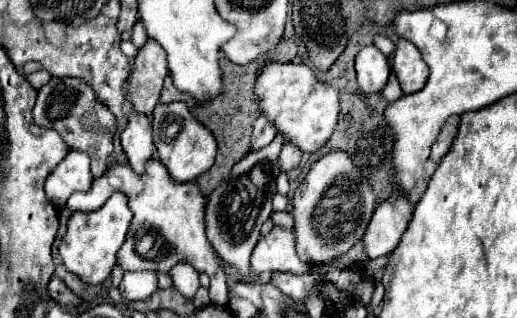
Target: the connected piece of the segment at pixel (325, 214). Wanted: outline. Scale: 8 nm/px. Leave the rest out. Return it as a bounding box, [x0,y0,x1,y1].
[292,151,374,263]

